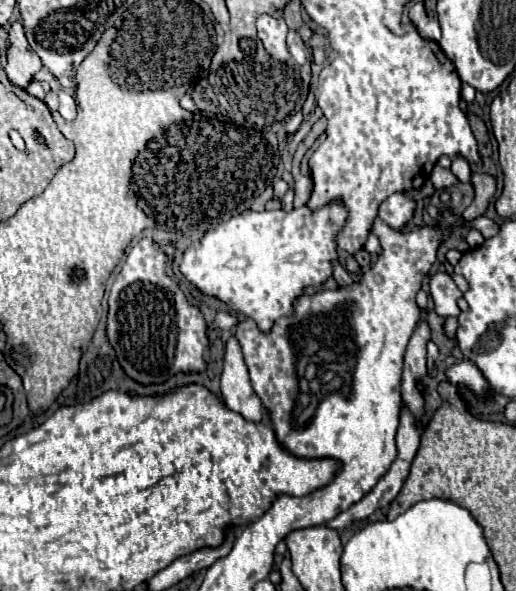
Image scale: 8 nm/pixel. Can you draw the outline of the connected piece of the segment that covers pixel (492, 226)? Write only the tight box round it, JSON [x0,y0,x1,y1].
[468,217,498,239]

